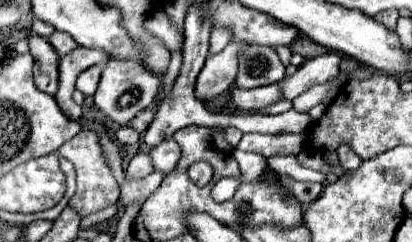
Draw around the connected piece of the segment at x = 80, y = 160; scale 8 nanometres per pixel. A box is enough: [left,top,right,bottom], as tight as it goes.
[56,133,120,215]

